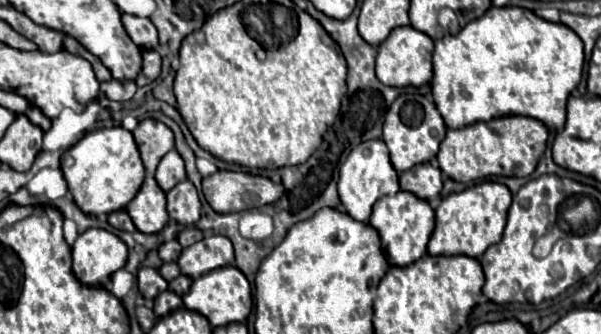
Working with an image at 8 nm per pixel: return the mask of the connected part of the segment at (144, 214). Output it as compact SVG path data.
M147 177L139 193L127 205L127 213L141 233L157 233L169 221L165 209L165 191L157 185L155 177Z

